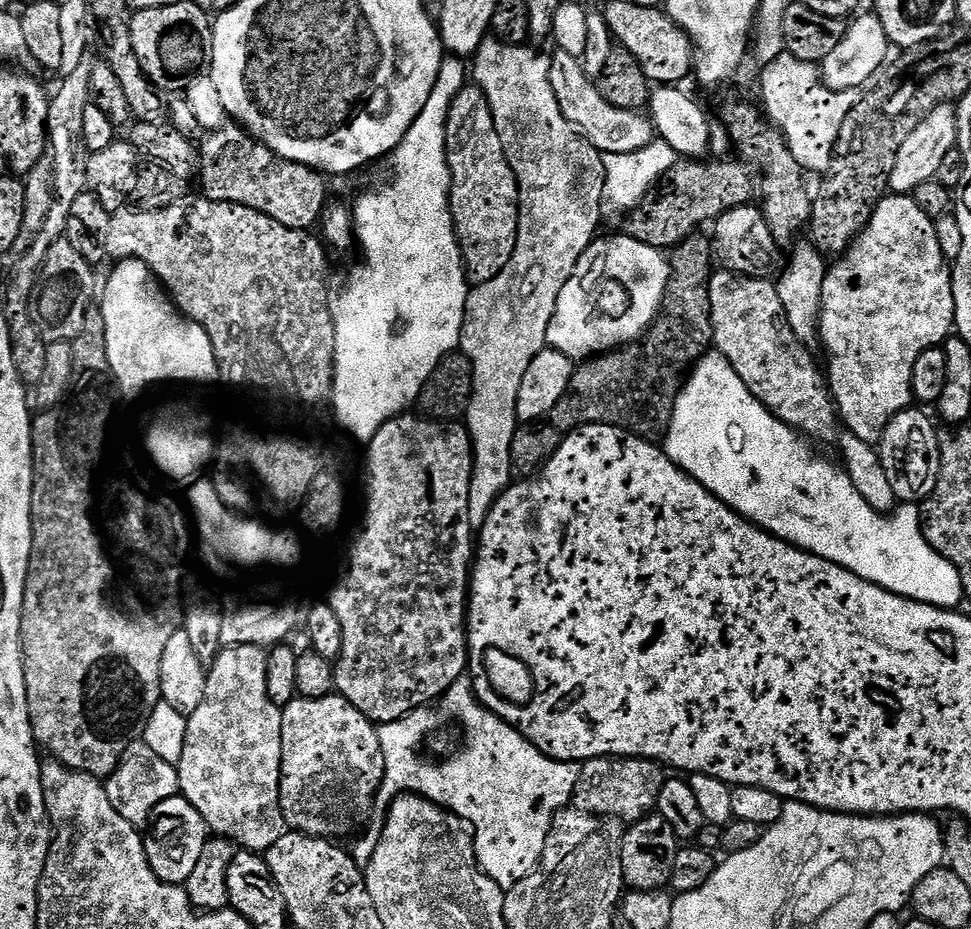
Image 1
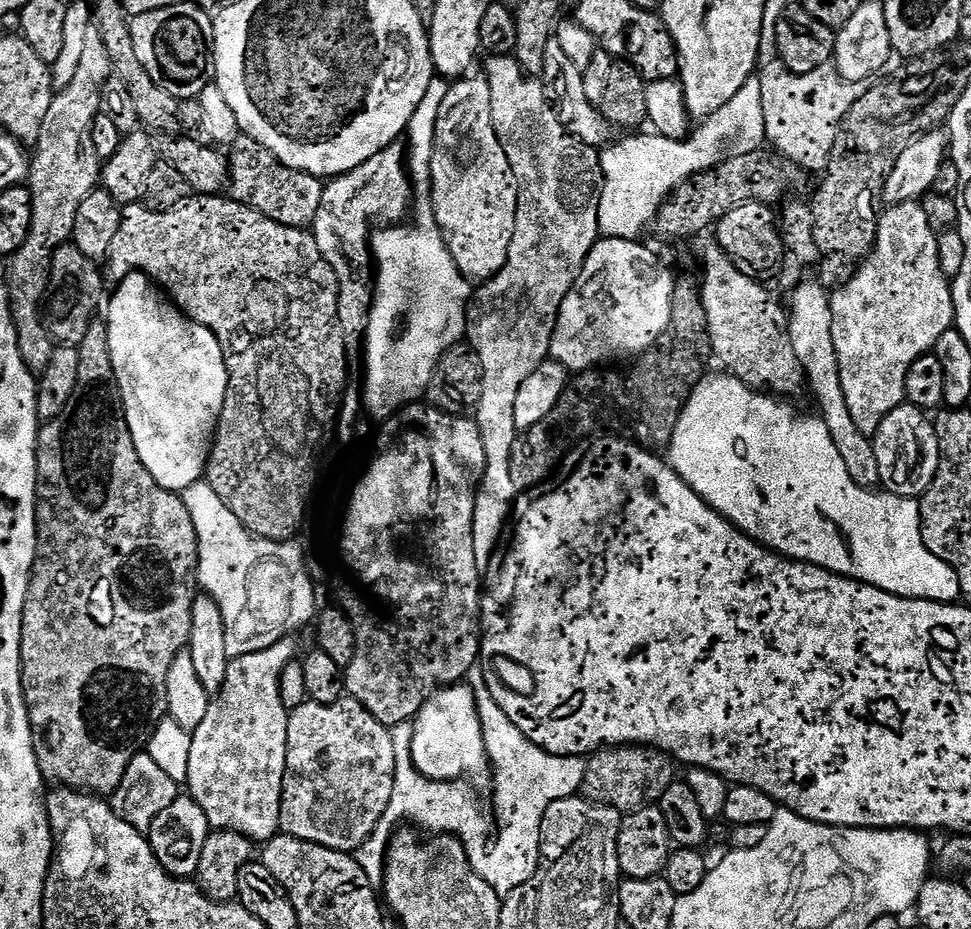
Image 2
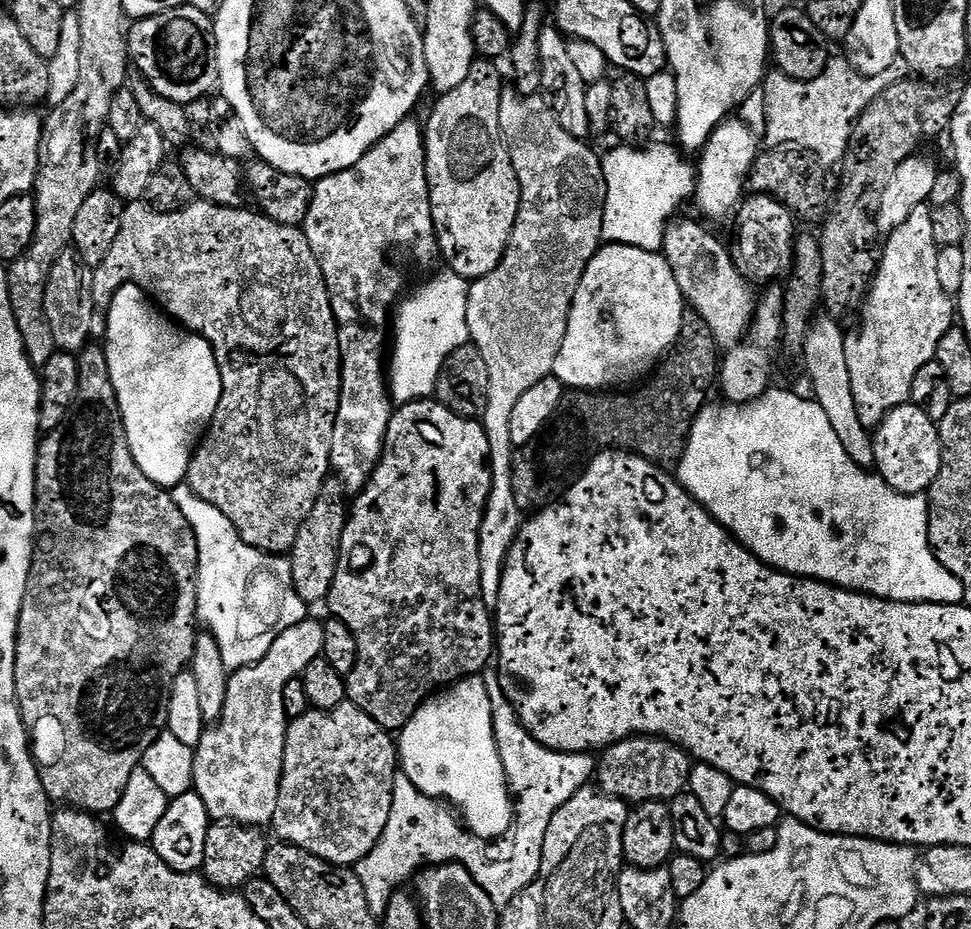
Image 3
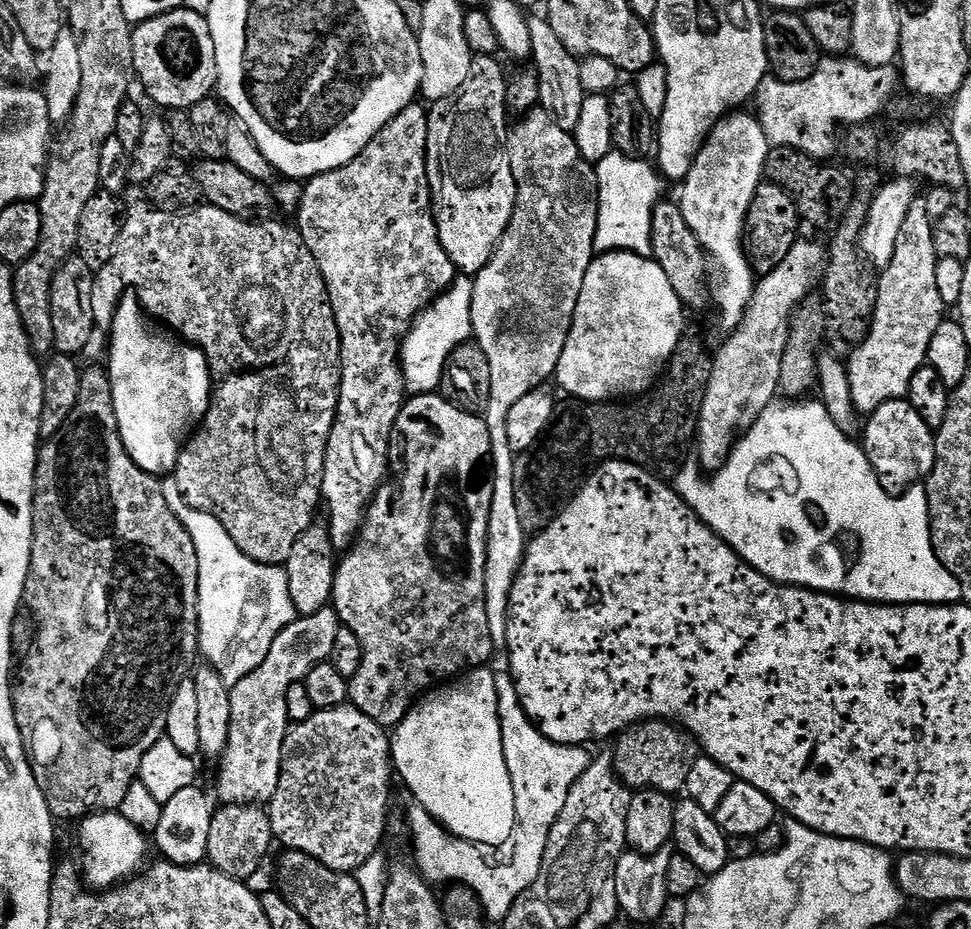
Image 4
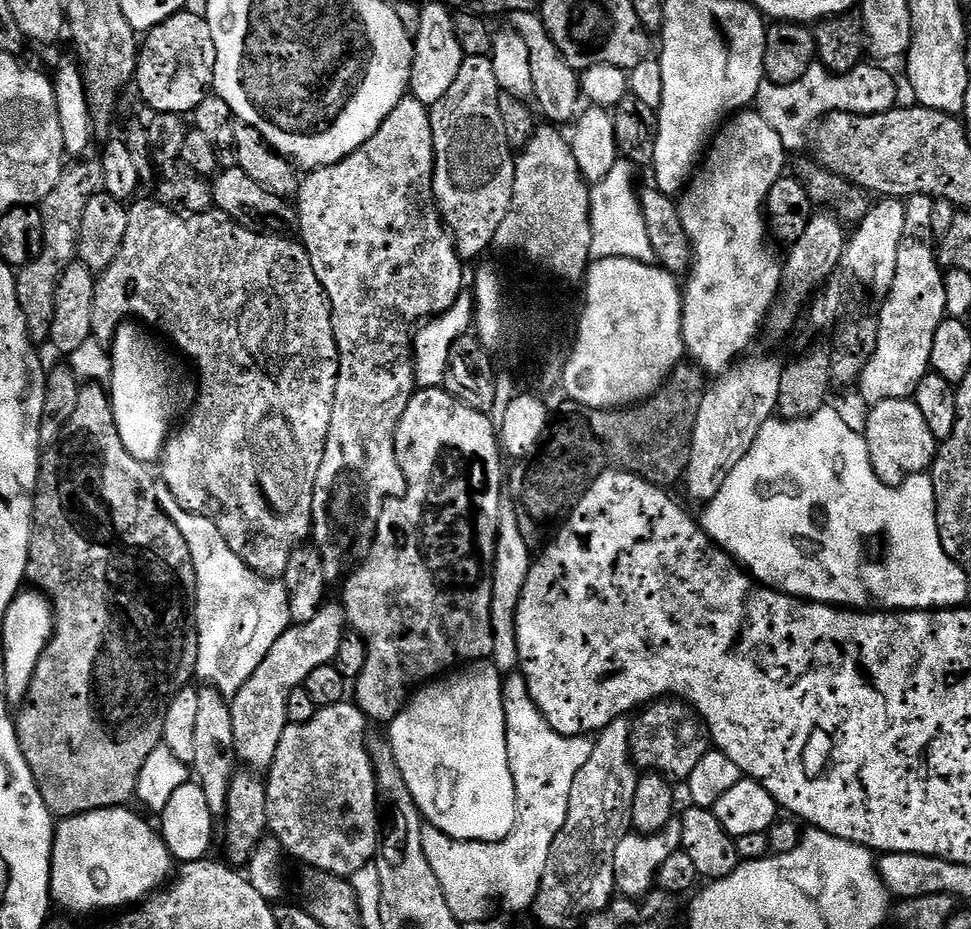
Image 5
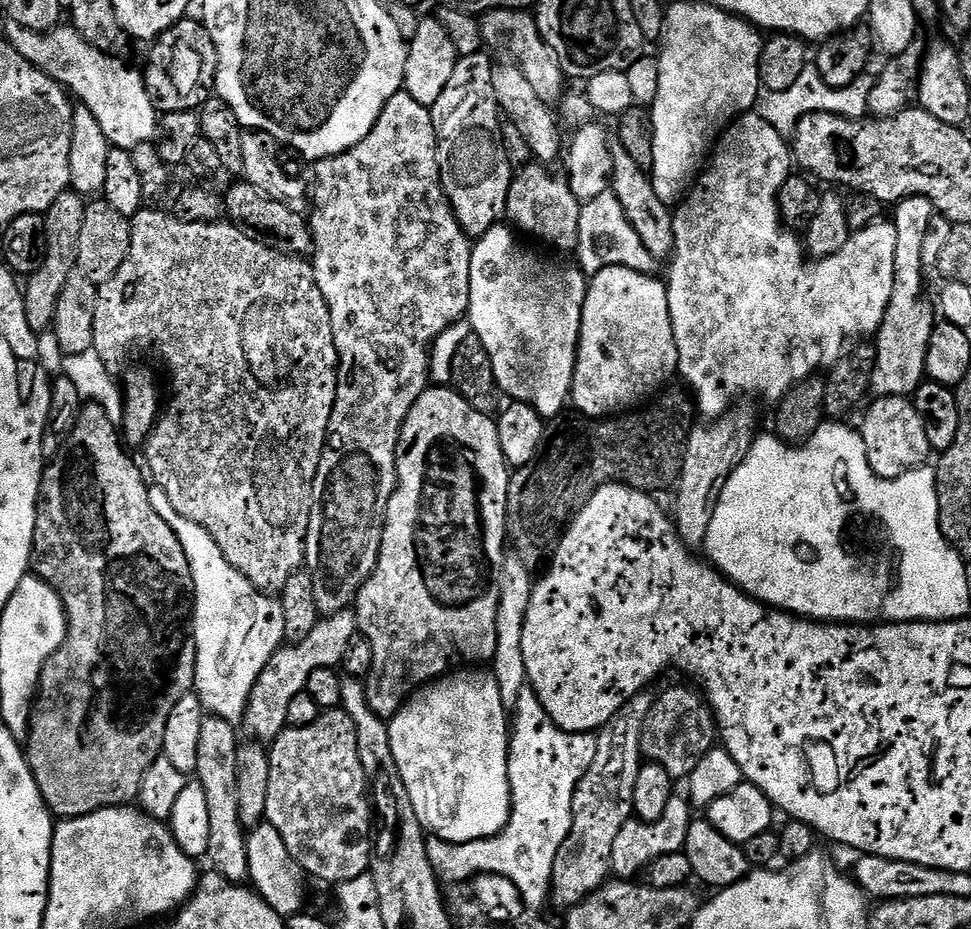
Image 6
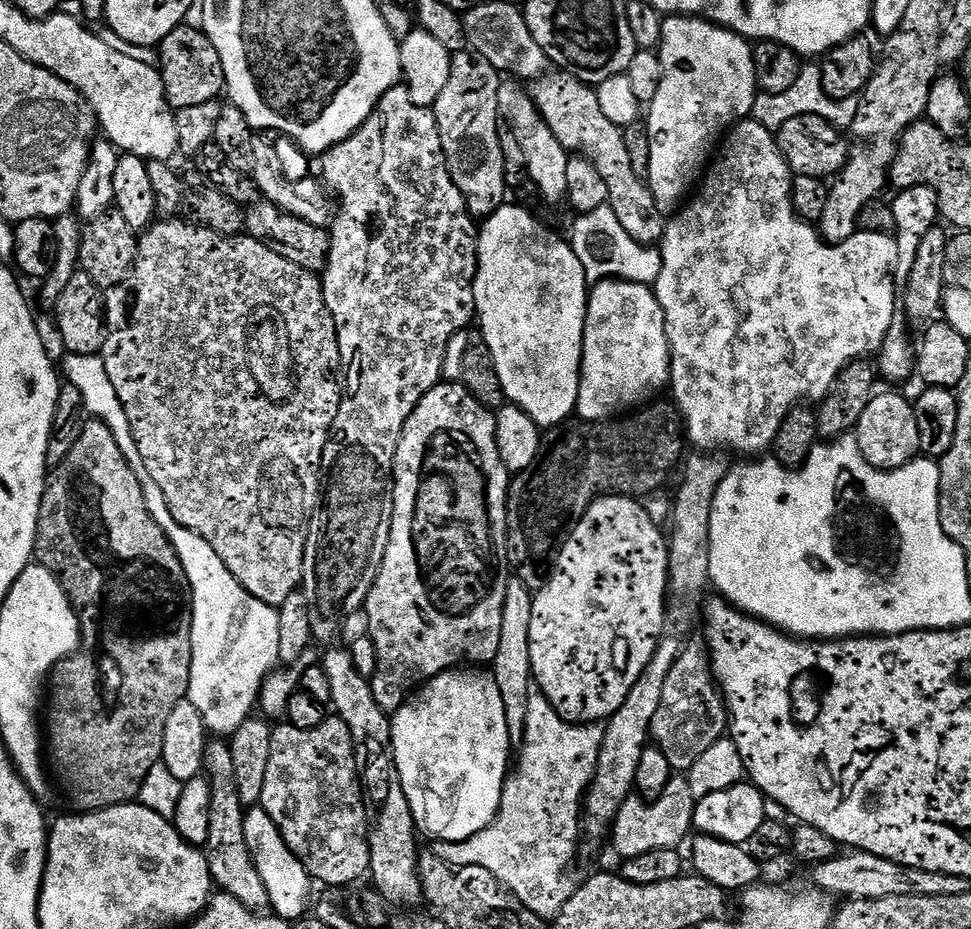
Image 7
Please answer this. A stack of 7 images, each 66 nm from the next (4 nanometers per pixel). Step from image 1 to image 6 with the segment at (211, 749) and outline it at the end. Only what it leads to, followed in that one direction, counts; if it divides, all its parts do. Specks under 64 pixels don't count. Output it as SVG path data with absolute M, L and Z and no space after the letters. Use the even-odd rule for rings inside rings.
M349 610L333 616L325 616L306 634L306 638L285 643L266 662L262 674L258 674L258 682L254 682L254 690L250 690L248 705L244 710L242 728L249 732L249 737L260 742L271 742L279 732L289 727L286 713L290 710L290 702L294 694L304 691L310 674L316 668L336 668L343 665L346 646L350 646L350 638L358 634L356 613Z

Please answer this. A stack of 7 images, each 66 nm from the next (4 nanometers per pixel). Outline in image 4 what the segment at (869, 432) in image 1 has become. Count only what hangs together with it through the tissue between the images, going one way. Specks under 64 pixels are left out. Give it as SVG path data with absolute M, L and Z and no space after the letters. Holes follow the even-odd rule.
M917 198L910 206L910 214L906 214L906 222L902 222L902 234L898 234L898 246L894 246L890 266L879 273L872 329L862 343L851 349L852 357L846 360L850 394L857 413L871 414L886 402L907 397L910 378L914 378L919 368L925 367L930 342L938 326L946 319L946 306L942 302L942 294L938 294L938 281L934 275L938 257L934 250L933 223L930 214L926 214L926 202Z

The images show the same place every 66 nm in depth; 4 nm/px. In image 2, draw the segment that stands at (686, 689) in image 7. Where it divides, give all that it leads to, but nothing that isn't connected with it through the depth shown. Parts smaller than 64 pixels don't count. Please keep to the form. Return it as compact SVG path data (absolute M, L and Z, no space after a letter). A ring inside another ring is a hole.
M617 746L605 748L588 760L580 787L584 799L592 804L617 808L621 814L636 812L649 803L659 802L671 784L677 783L677 765L667 752L651 746Z

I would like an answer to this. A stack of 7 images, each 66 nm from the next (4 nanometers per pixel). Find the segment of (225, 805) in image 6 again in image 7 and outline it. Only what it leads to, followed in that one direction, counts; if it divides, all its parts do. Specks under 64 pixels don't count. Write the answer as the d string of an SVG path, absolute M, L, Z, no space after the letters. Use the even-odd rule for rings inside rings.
M209 742L204 751L203 775L210 786L210 834L206 834L202 851L208 858L212 883L219 891L238 898L238 902L242 902L242 906L251 912L263 913L268 908L268 895L258 875L258 866L254 866L250 846L246 846L246 806L242 798L238 798L238 778L234 778L234 757L230 755L230 743Z

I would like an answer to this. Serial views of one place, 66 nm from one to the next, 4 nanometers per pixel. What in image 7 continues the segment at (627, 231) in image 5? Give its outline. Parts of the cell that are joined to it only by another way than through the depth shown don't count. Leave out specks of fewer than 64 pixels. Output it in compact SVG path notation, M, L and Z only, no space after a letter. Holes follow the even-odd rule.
M603 204L598 210L577 215L575 219L570 243L574 254L578 254L578 262L582 262L582 270L586 270L588 281L629 280L635 284L655 285L662 270L659 247L634 242L634 238L626 234L622 222L618 222L618 214L611 206Z

